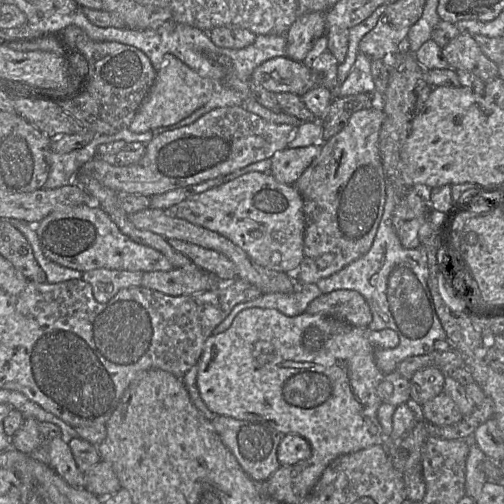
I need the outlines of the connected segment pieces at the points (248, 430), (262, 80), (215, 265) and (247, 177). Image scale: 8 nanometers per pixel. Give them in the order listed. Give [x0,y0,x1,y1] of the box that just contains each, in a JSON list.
[[211,415,284,483],[251,56,320,96],[167,239,237,281],[165,172,305,274]]

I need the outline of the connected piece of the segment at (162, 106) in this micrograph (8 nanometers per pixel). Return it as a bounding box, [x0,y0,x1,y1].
[128,53,213,133]

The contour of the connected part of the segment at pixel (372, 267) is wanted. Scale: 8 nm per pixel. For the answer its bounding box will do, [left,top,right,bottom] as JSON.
[316,177,447,374]

